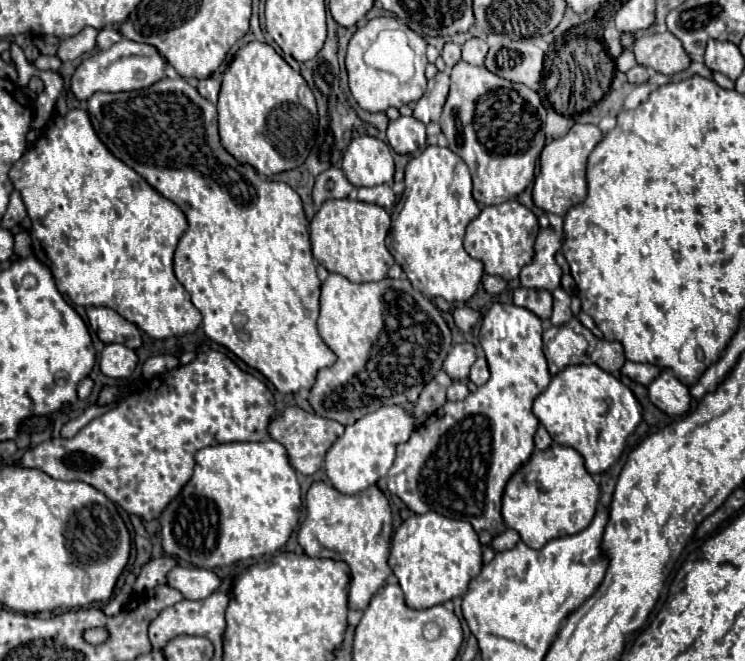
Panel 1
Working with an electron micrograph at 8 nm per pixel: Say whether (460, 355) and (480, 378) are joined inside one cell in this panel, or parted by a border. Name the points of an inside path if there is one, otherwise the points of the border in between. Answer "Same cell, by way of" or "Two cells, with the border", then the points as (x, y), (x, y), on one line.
Two cells, with the border (468, 380), (471, 371), (471, 366), (473, 366), (473, 364), (475, 364), (475, 362), (477, 361), (479, 346)

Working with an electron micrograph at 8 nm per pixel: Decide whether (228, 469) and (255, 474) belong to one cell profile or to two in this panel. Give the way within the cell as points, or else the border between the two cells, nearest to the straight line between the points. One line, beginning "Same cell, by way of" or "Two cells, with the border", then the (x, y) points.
Same cell, by way of (241, 470)

